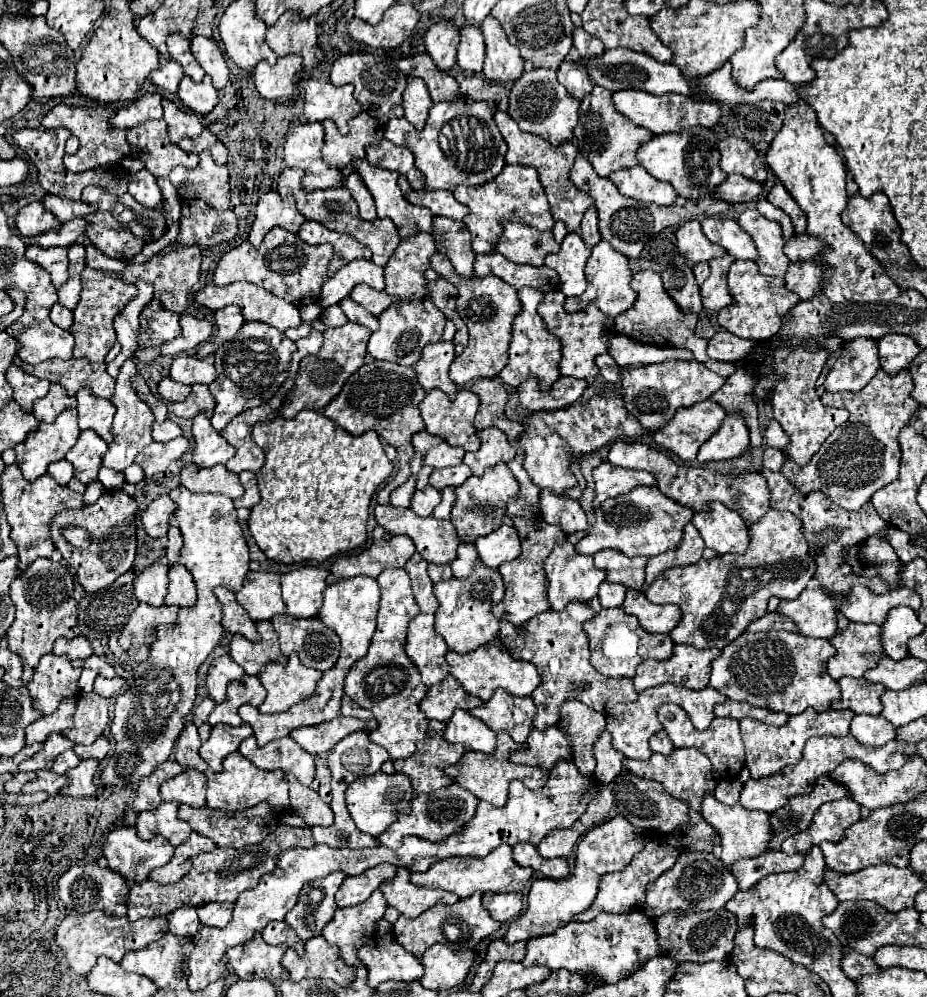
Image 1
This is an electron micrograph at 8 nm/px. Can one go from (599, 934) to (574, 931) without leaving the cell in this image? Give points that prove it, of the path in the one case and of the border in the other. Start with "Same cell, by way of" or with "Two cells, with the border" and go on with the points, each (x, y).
Same cell, by way of (587, 926)

